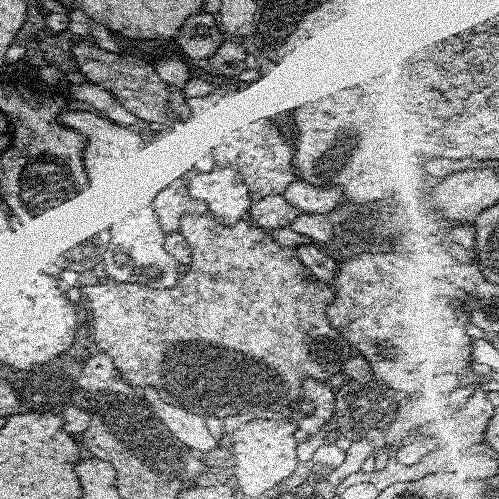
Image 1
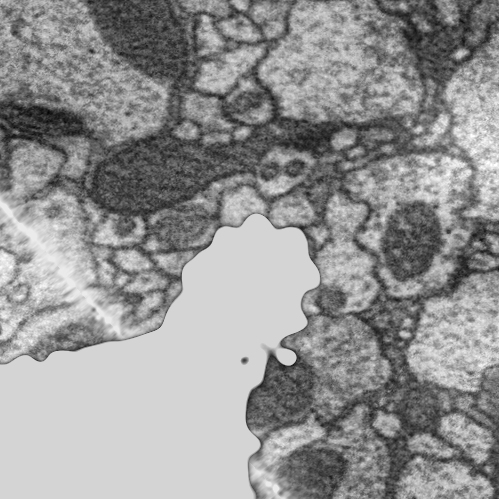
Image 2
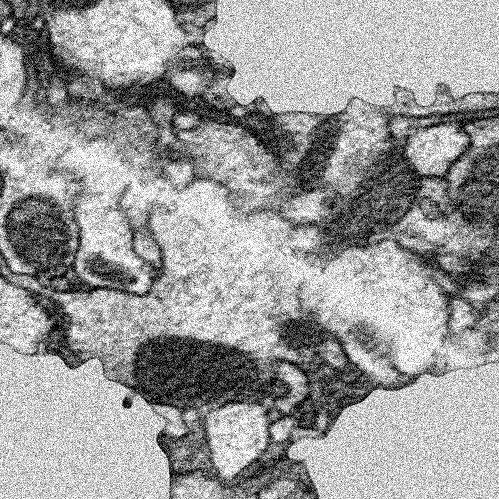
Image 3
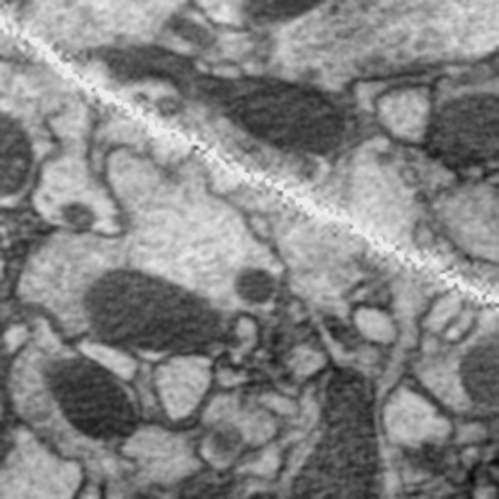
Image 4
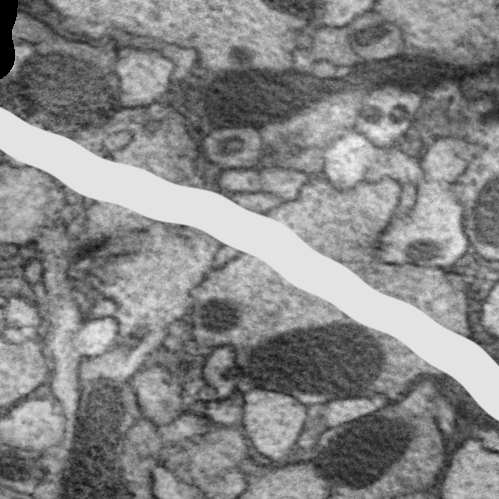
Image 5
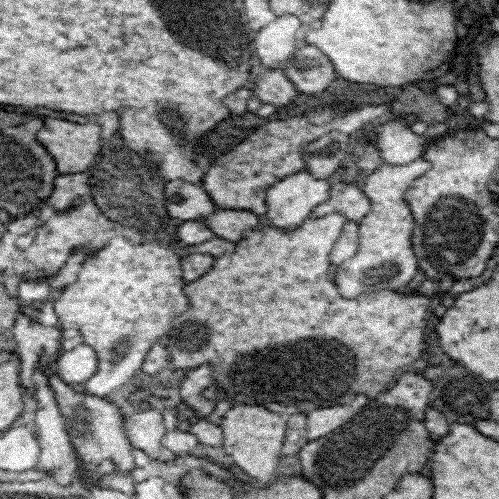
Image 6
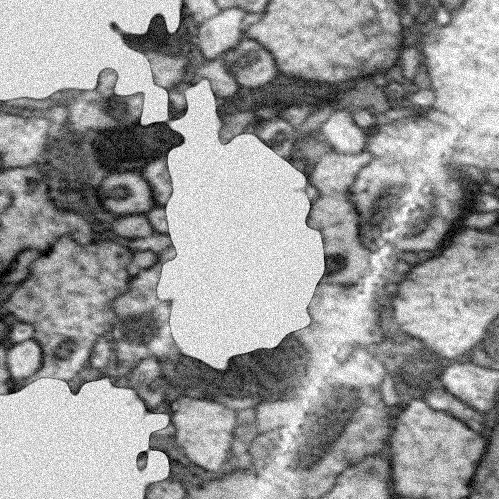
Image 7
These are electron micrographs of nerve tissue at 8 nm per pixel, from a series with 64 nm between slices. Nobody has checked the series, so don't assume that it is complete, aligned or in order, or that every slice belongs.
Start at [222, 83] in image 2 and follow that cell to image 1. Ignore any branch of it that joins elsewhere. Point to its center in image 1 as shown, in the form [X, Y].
[237, 15]

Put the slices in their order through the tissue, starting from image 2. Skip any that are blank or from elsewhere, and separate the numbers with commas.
2, 4, 5, 7, 6, 3, 1

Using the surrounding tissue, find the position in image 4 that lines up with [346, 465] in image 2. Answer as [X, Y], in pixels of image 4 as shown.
[54, 379]

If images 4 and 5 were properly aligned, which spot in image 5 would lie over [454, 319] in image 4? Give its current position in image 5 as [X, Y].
[13, 320]

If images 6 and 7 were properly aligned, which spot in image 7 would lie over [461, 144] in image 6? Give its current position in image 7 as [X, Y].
[410, 135]

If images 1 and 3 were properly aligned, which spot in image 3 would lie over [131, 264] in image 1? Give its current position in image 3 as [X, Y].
[101, 270]

